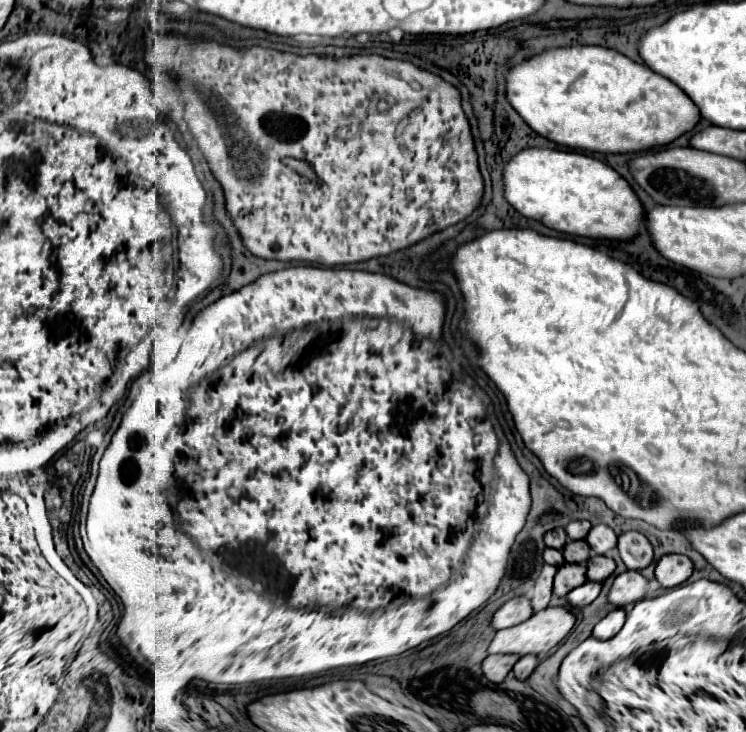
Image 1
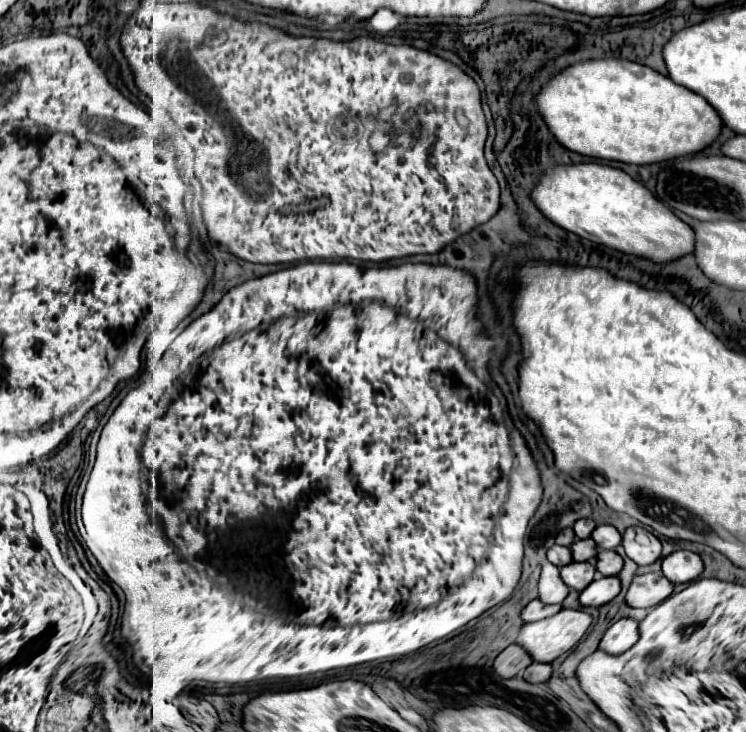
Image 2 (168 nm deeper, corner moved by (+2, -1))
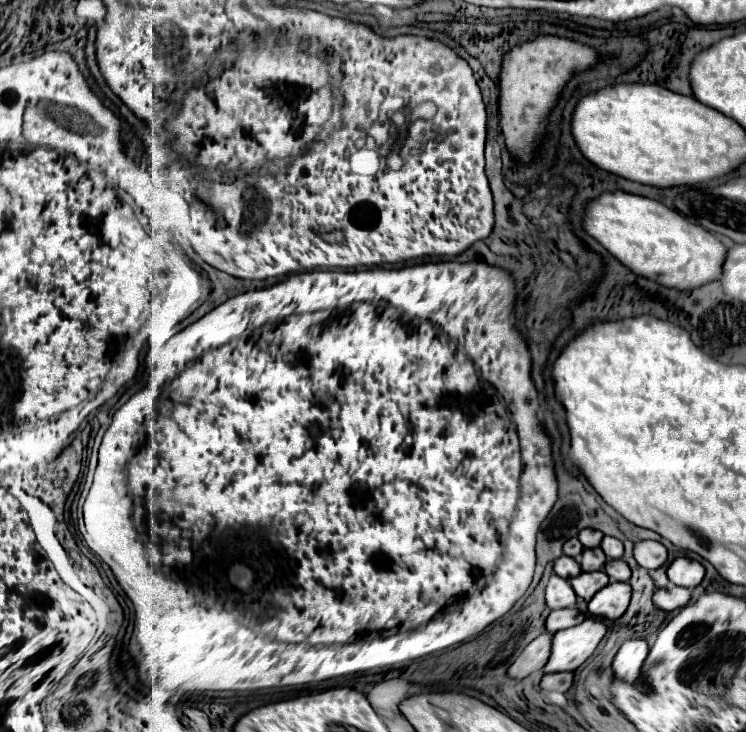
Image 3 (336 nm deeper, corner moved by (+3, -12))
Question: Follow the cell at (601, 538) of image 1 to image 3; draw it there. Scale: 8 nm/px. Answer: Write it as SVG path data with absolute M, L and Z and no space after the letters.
M605 536L601 548L607 554L607 558L623 558L623 542L613 536Z

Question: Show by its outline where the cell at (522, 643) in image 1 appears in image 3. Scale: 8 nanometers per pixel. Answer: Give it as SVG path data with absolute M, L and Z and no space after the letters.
M587 616L585 622L567 630L559 630L553 636L553 652L543 670L547 674L577 670L583 662L591 658L591 654L603 640L605 632L607 626L597 616Z

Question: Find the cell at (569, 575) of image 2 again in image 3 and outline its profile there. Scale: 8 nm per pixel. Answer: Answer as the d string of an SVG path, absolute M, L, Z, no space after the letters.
M597 570L597 572L583 572L579 576L575 576L571 580L571 586L575 590L577 596L581 596L585 602L595 596L595 592L599 592L603 586L609 584L609 576L603 572L603 570Z

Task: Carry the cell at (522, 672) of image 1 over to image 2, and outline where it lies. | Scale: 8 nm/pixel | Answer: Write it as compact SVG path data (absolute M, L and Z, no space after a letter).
M532 663L524 669L522 679L528 683L544 683L548 681L550 673L552 673L552 667L548 663Z

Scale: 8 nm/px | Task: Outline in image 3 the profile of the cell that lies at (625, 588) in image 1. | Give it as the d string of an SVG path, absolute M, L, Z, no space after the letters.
M671 584L669 588L659 588L659 590L655 592L655 596L653 596L653 602L655 602L661 610L665 610L665 612L683 608L689 600L691 600L691 590L681 588L681 586L675 586L675 584Z

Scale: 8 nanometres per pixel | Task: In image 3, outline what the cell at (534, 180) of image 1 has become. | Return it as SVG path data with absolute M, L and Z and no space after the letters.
M605 192L587 206L583 224L587 234L599 240L631 272L661 286L693 290L709 284L709 280L721 280L721 260L727 252L721 240L657 200L627 192Z

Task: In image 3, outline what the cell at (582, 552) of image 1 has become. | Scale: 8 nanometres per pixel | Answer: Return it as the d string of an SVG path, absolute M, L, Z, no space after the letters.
M591 548L591 550L583 550L579 562L581 562L583 572L595 572L595 570L603 570L607 556L601 548Z

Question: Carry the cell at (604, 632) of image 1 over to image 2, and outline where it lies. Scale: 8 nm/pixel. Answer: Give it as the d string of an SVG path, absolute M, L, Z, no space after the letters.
M624 617L606 629L598 649L616 655L630 649L636 641L638 641L638 621Z

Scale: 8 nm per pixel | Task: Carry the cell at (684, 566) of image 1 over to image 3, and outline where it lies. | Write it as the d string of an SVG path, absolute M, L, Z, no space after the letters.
M681 556L681 558L675 558L671 562L671 566L667 568L667 576L677 586L695 588L703 580L705 568L697 560L691 560L691 558Z

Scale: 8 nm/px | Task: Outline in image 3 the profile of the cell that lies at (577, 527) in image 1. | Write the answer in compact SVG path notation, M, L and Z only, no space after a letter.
M587 528L587 530L581 530L577 538L581 540L581 544L583 544L585 548L597 548L597 546L601 544L601 540L603 540L603 532Z

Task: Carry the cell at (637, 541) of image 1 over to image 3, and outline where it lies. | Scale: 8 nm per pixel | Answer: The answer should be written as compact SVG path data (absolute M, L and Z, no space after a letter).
M655 540L637 542L633 554L635 554L635 560L647 570L655 570L655 568L663 566L667 560L667 548Z

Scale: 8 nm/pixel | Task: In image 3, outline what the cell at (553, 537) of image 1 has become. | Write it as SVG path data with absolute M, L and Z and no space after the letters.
M569 538L569 540L563 544L563 552L565 552L567 556L571 556L571 558L579 558L581 552L583 552L583 546L579 544L577 538Z

